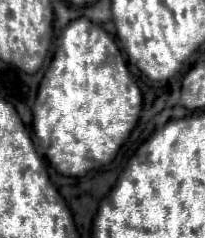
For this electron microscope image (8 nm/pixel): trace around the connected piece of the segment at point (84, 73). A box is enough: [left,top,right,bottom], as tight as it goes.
[33,17,141,176]

